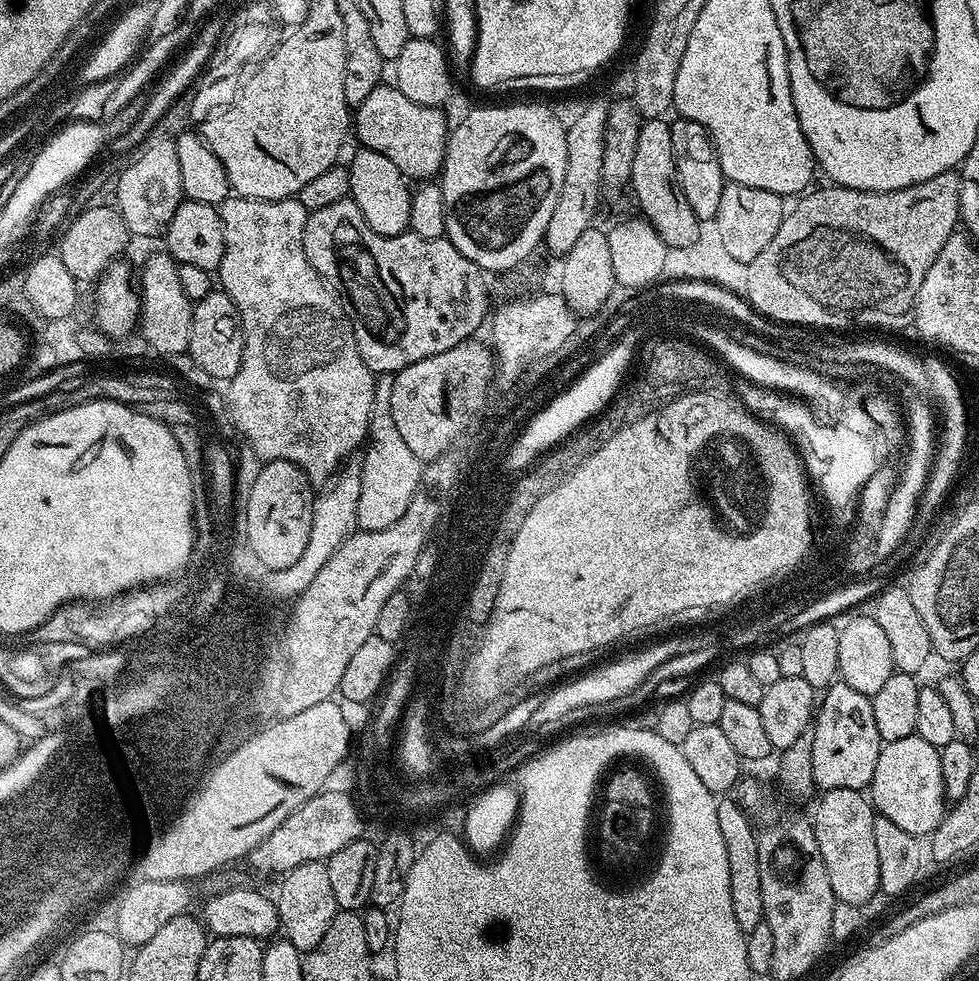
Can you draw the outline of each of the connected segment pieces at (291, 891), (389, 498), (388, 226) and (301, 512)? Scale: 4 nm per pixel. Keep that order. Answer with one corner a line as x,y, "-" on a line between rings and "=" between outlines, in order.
311,860
299,864
289,872
283,873
280,893
274,896
274,903
280,919
280,932
301,954
307,954
322,942
330,922
334,922
337,906
334,902
334,889
330,887
330,874
327,863
=
382,372
376,376
375,400
372,403
366,437
366,446
369,448
364,458
360,460
361,478
356,522
362,530
382,530
399,520
408,508
422,471
421,461
411,453
403,441
393,415
390,414
390,395
393,394
393,386
393,373
=
364,148
353,158
352,164
347,165
350,174
350,186
352,187
350,198
362,210
362,218
374,230
383,236
401,236
409,231
410,222
410,202
412,201
412,192
407,188
406,178
386,158
386,154
378,154
374,150
=
269,460
259,465
262,472
260,480
255,480
252,488
252,501
246,506
248,511
248,536
252,536
252,549
259,552
259,560
273,570
282,570
286,566
294,566
298,558
302,558
302,550
306,550
306,542
310,538
312,525
313,501
308,500
307,488
310,481
302,469
285,460

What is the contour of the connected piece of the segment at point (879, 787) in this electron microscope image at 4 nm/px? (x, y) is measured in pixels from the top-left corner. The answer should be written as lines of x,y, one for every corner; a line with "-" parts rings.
918,735
884,744
878,754
878,766
874,766
870,799
879,815
890,818
906,830
906,834
917,838
931,837
932,831
944,821
946,811
940,749
930,746
926,738

